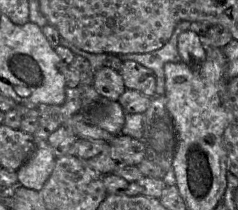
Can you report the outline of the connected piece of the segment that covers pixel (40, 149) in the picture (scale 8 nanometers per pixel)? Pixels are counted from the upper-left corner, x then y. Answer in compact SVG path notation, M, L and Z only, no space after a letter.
M35 139L35 142L35 151L16 173L19 184L40 191L54 169L56 156L47 140Z

